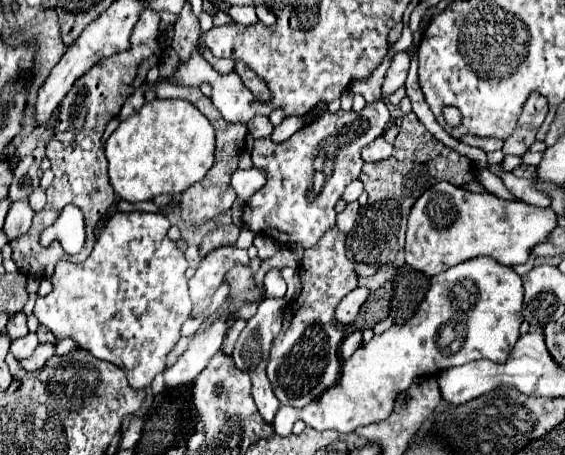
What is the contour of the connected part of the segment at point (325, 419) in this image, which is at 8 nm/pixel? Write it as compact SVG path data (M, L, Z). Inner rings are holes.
M484 257L470 259L468 263L458 263L456 267L450 267L448 271L434 275L430 279L430 289L424 301L418 305L418 311L414 317L410 317L400 325L392 325L382 335L374 335L370 343L360 345L356 353L348 361L344 361L340 371L340 383L324 391L318 403L310 403L304 409L282 405L274 417L274 431L280 437L288 437L292 431L292 425L298 419L302 419L306 425L318 431L334 429L338 433L352 433L362 425L370 425L386 419L392 413L396 395L400 391L406 391L414 383L414 379L422 375L438 373L448 367L464 365L476 359L490 359L496 363L504 363L516 339L520 337L518 329L524 321L522 305L524 305L524 289L522 289L520 275L512 267L504 267L492 259L484 259Z

